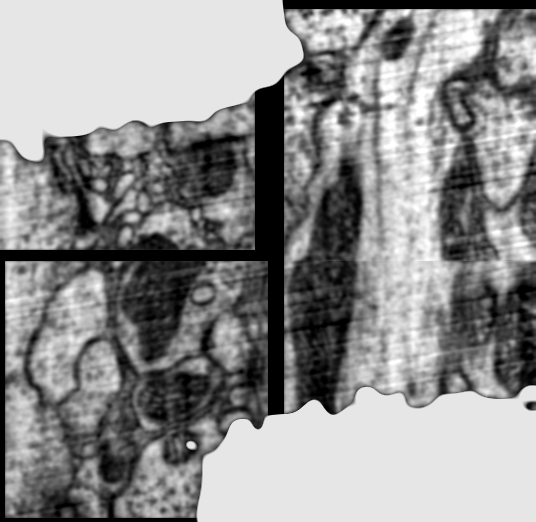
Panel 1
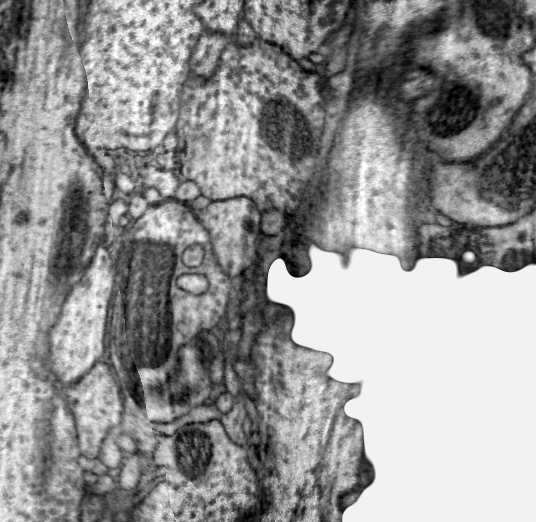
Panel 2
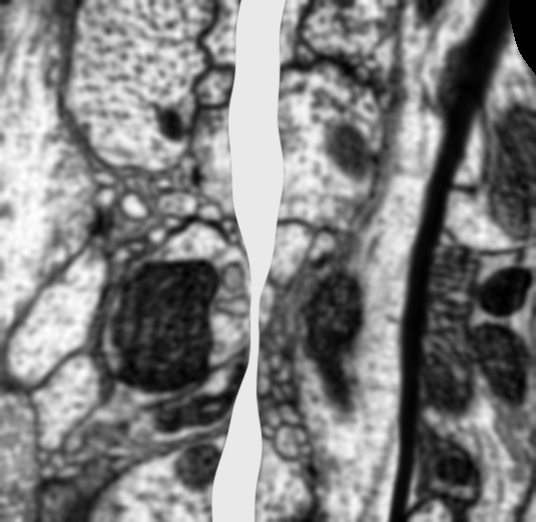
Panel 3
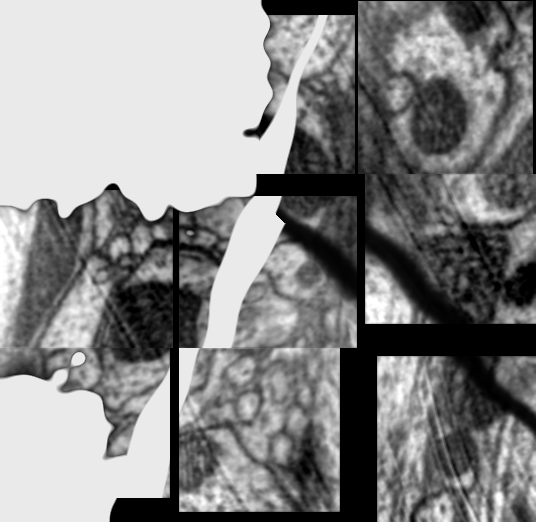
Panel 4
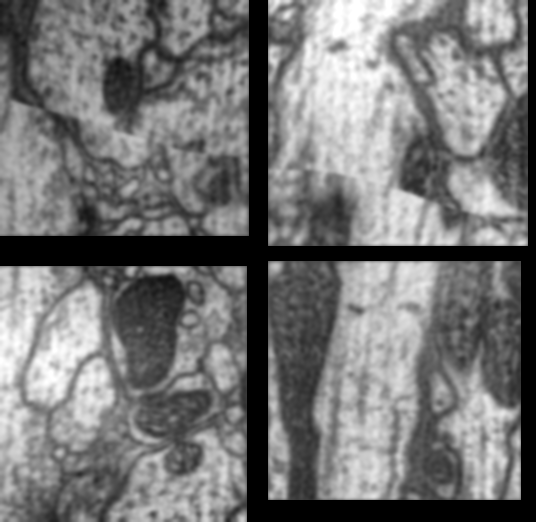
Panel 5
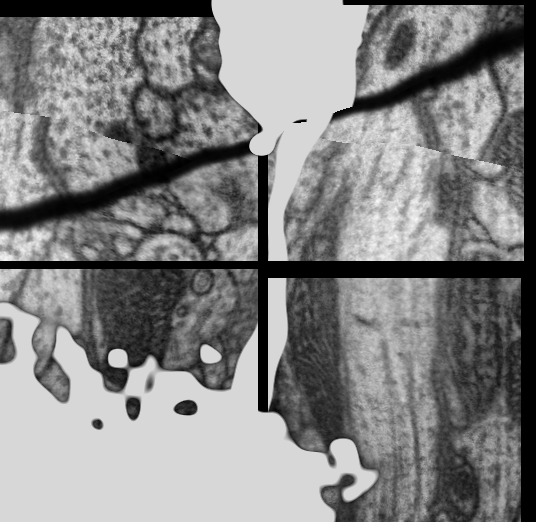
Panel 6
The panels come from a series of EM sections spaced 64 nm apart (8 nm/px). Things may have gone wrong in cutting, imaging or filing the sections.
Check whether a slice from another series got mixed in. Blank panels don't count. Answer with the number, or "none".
none

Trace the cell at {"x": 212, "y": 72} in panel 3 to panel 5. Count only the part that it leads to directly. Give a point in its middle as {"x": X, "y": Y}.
{"x": 156, "y": 70}

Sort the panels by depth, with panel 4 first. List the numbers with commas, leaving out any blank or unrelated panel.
4, 2, 3, 6, 5, 1

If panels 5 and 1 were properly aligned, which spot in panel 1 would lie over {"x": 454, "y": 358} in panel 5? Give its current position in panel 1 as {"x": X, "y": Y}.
{"x": 468, "y": 357}

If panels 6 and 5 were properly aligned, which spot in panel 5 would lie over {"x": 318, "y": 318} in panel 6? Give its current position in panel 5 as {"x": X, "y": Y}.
{"x": 313, "y": 308}

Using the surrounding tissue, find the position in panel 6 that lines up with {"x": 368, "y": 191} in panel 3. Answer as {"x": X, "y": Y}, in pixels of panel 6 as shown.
{"x": 337, "y": 169}

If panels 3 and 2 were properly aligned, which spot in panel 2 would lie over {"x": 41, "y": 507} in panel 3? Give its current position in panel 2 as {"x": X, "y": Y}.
{"x": 83, "y": 510}

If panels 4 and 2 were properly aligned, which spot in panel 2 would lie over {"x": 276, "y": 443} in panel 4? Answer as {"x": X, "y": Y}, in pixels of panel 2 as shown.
{"x": 246, "y": 429}

